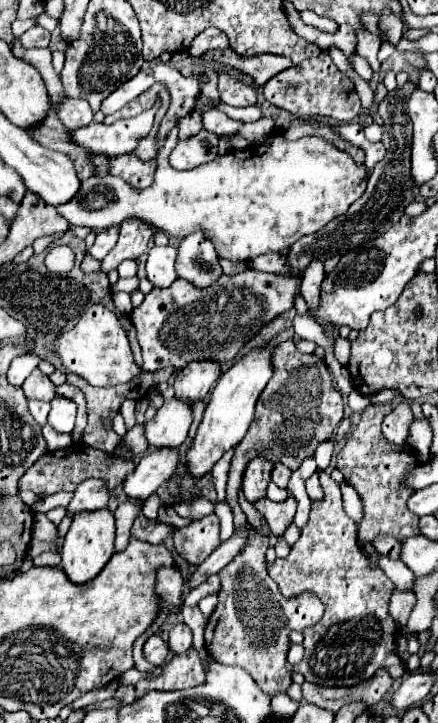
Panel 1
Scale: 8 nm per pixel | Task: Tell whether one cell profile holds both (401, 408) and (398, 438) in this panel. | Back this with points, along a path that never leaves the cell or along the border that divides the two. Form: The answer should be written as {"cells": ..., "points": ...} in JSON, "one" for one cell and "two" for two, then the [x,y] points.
{"cells":"one","points":[[399,423]]}

